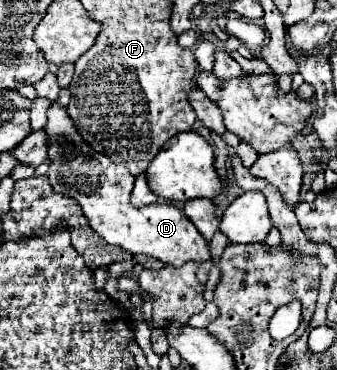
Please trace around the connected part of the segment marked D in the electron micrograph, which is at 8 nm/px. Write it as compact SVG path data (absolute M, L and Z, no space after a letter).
M56 102L48 110L46 132L50 136L48 158L54 160L48 180L54 192L62 192L78 200L92 230L96 230L108 244L116 244L132 254L152 256L164 264L172 264L174 268L182 268L186 262L204 264L212 260L208 240L202 238L194 224L176 206L166 202L142 208L132 206L128 198L136 177L124 164L114 164L108 156L90 148L68 118L66 108Z

